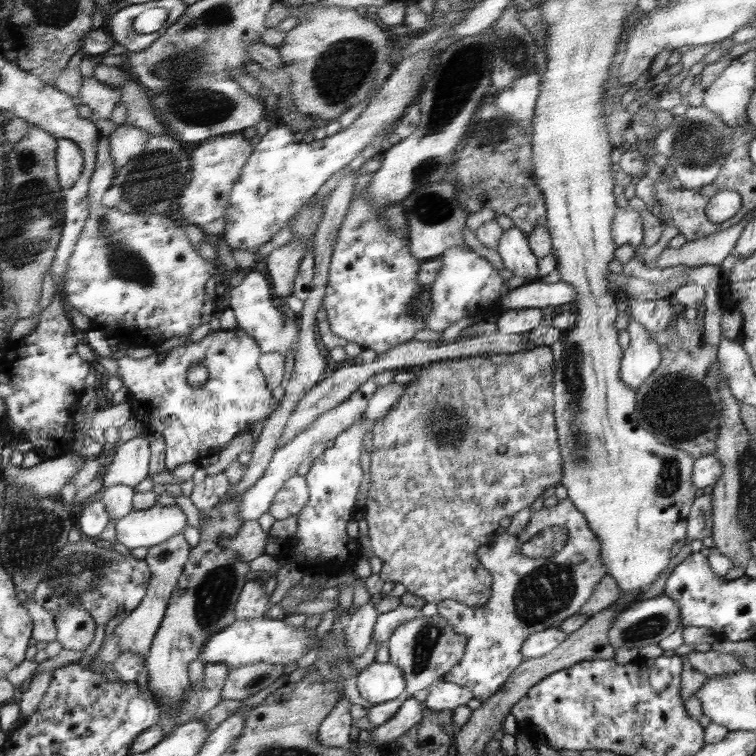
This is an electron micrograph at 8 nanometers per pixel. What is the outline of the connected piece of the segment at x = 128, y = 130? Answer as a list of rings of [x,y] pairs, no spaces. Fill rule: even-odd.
[[[119,125],[108,137],[116,168],[130,164],[145,148],[151,134],[141,128]]]

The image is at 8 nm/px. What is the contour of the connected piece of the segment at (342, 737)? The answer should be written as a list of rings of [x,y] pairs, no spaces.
[[[345,696],[333,706],[330,715],[321,724],[322,745],[340,748],[350,744],[350,732],[353,727],[350,707],[350,700]]]

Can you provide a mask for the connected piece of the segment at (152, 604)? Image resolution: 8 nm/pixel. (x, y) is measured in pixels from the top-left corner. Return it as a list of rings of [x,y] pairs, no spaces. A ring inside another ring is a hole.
[[[178,534],[169,538],[165,543],[150,547],[144,560],[149,564],[152,572],[152,582],[149,584],[148,594],[142,599],[140,606],[136,607],[131,613],[115,626],[116,636],[120,636],[121,652],[137,652],[141,656],[147,656],[150,650],[154,635],[160,626],[165,615],[165,610],[170,600],[172,591],[178,582],[180,574],[183,573],[183,566],[189,559],[191,546]]]

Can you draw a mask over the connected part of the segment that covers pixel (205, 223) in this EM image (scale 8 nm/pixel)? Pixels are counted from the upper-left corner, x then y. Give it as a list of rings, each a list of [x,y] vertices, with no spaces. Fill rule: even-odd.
[[[242,132],[215,136],[192,150],[191,170],[186,186],[178,198],[180,214],[188,224],[200,227],[207,237],[218,238],[225,231],[233,184],[240,178],[254,146]]]

